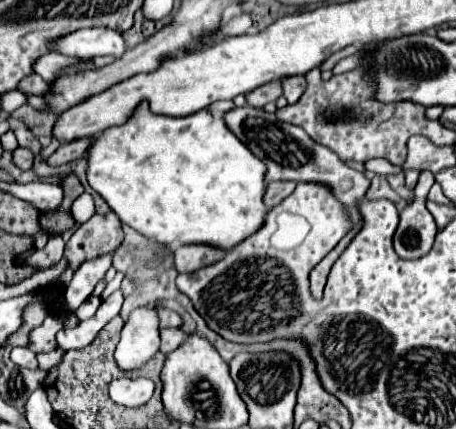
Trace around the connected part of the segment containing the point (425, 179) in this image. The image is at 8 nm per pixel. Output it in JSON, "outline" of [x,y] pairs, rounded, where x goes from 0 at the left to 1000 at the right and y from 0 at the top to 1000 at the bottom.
{"outline":[[[925,399],[908,436],[908,469],[877,492],[877,524],[864,543],[864,585],[882,604],[917,604],[934,594],[956,552],[956,520],[934,487],[934,455],[952,431],[947,399]]]}

